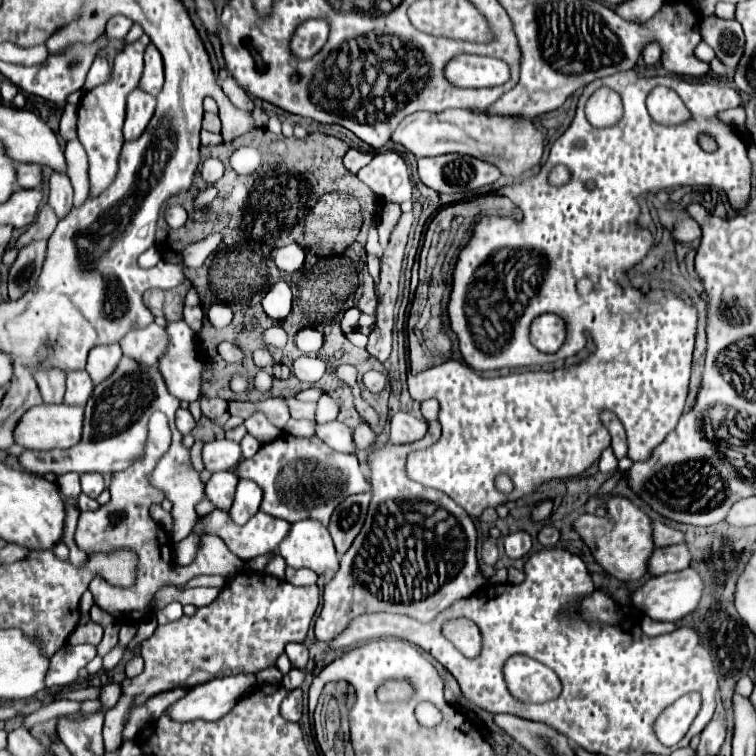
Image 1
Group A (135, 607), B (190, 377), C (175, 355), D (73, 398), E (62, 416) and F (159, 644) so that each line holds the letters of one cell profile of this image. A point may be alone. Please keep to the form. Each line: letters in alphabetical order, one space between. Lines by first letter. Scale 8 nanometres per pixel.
A
B C
D
E
F

